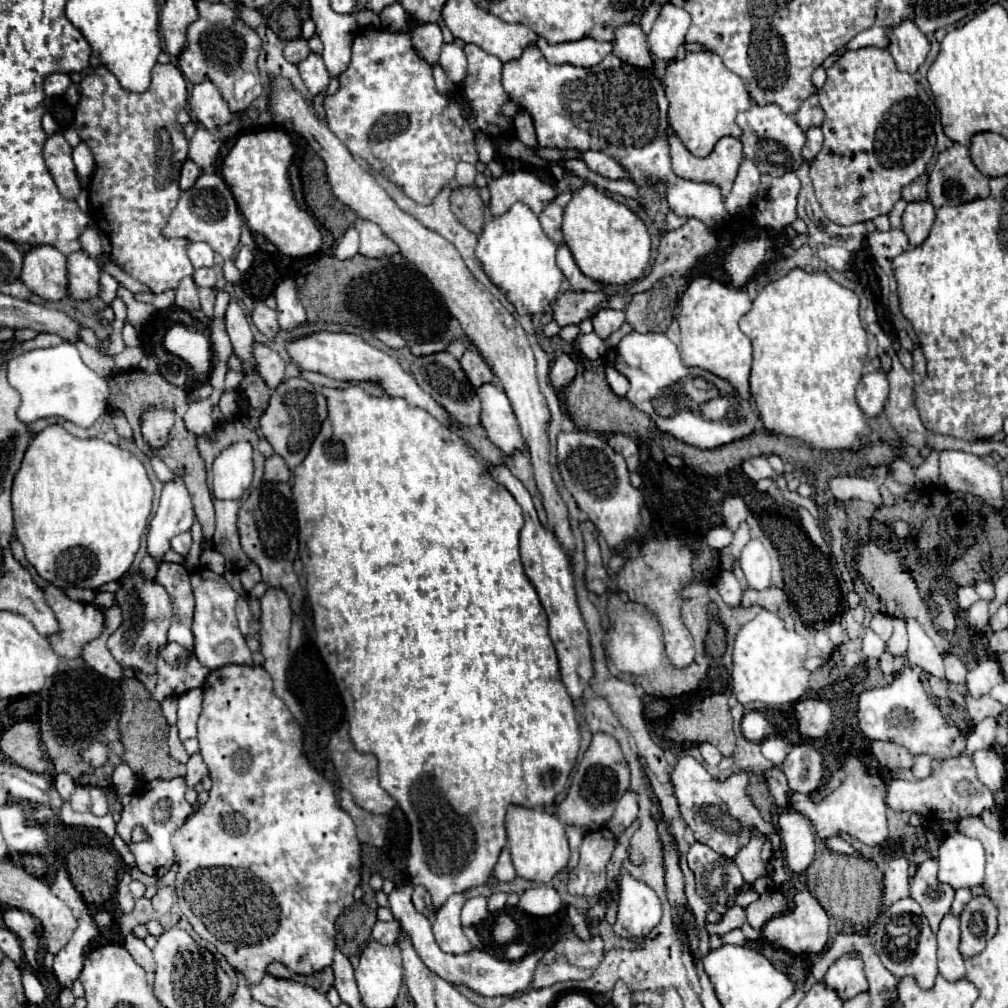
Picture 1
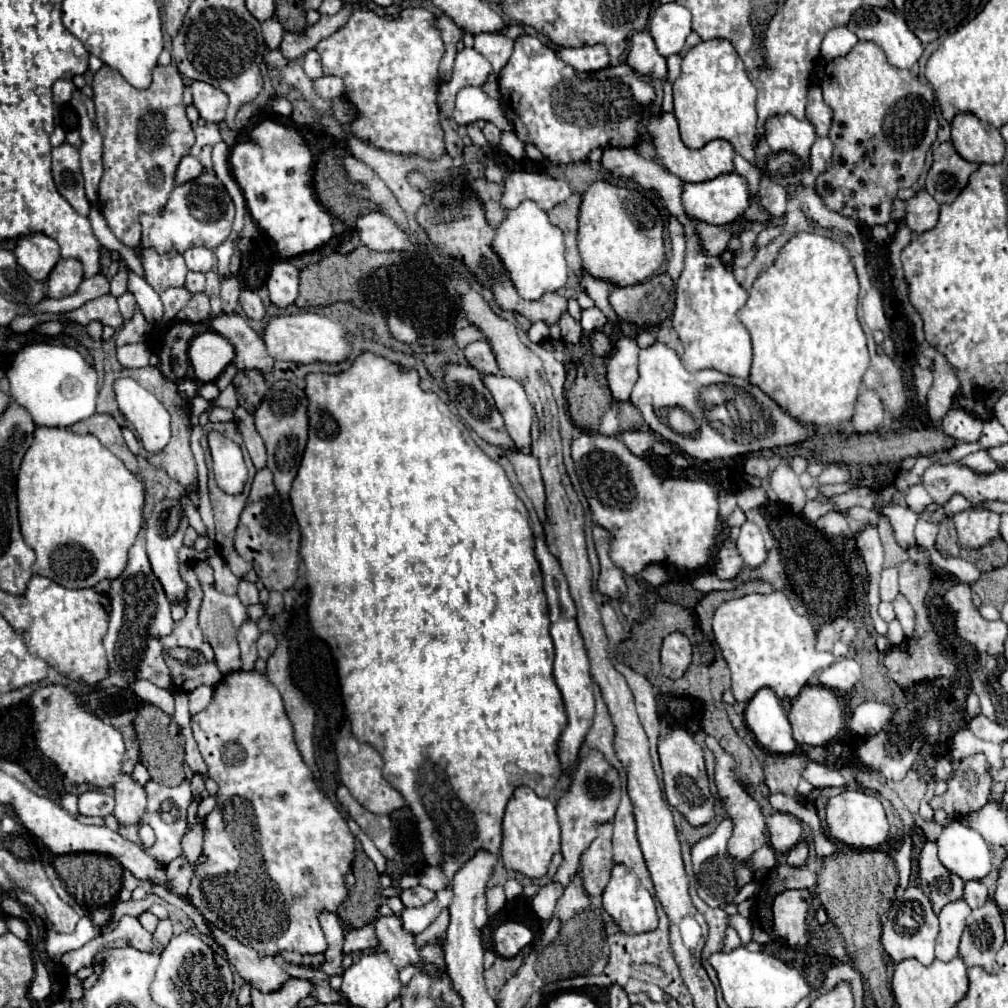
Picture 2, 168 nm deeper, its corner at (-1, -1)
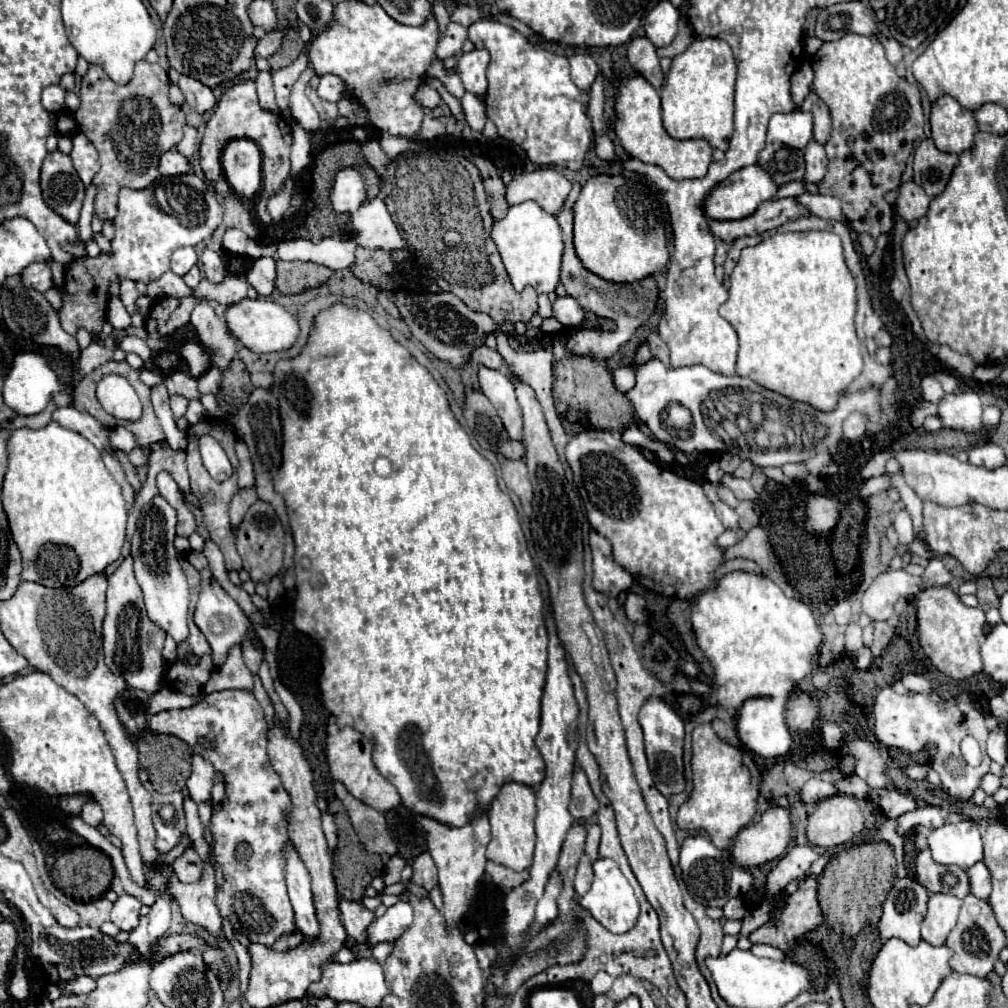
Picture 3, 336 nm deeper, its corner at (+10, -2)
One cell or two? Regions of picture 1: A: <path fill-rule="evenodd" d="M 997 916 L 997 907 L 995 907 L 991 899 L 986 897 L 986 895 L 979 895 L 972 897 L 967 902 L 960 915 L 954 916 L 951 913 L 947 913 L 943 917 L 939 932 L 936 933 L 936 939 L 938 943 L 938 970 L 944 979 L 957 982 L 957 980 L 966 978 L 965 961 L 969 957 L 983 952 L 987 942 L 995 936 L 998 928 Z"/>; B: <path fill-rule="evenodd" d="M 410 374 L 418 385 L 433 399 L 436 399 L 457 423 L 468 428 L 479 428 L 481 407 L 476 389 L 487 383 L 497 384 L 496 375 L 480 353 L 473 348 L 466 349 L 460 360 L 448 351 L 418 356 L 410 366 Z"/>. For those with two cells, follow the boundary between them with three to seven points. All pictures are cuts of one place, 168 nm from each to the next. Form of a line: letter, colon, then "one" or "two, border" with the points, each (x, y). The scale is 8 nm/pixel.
A: two, border (958, 915), (959, 952), (966, 959)
B: two, border (459, 360), (458, 363), (466, 379), (475, 389)

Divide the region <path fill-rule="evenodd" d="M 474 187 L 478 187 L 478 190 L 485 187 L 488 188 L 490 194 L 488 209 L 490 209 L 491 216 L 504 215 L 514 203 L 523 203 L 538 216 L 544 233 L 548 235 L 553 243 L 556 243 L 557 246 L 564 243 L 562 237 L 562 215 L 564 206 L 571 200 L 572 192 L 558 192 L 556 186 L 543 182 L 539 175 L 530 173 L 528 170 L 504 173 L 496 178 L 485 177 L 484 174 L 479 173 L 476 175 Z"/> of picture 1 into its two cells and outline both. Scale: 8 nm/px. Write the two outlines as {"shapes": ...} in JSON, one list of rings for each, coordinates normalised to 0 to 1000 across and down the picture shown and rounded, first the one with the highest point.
{"shapes":[[[[524,169],[500,172],[492,177],[481,176],[475,172],[472,174],[470,186],[474,186],[474,188],[484,187],[484,207],[487,214],[500,213],[513,200],[523,203],[535,214],[541,204],[548,201],[554,193],[552,185],[539,181],[535,174]]],[[[564,189],[554,190],[549,200],[544,201],[540,209],[534,214],[540,231],[544,233],[545,237],[547,237],[549,241],[552,241],[553,244],[560,241],[558,235],[558,213],[560,204],[564,201],[566,194],[567,190]]]]}

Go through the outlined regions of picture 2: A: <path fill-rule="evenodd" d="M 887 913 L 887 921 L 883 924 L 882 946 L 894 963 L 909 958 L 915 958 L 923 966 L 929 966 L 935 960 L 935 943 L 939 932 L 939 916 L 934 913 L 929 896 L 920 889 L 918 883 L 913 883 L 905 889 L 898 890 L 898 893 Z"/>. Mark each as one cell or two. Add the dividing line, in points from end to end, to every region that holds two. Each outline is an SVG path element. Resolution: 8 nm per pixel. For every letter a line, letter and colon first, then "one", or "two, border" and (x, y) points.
A: one

